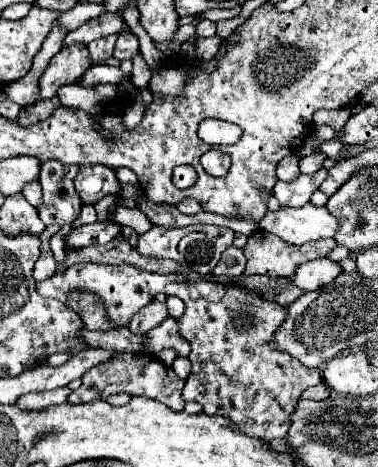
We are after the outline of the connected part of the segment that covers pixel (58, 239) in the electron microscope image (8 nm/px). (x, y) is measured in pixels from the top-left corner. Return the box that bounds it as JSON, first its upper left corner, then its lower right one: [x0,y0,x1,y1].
[50,224,72,273]

